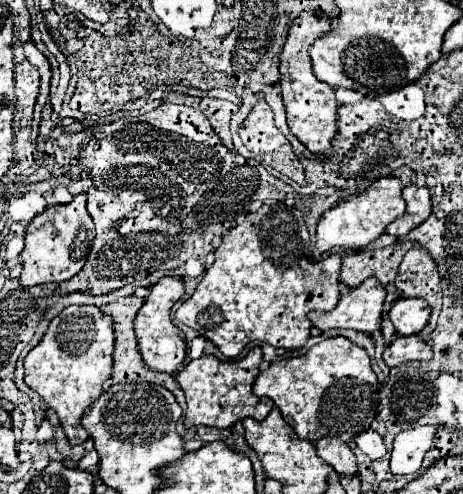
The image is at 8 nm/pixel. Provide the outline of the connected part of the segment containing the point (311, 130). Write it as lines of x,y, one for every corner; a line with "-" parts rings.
303,11
291,25
287,43
281,53
281,97
287,109
287,125
291,133
313,153
331,157
333,155
333,141
335,141
335,115
339,109
339,103
335,99
335,89
327,83
319,81
311,71
311,57
309,47
315,39
327,35
331,31
329,19
319,19
309,11

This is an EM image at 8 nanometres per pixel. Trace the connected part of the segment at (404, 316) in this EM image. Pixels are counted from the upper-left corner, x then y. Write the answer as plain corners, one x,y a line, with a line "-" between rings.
397,299
389,311
395,331
403,337
417,335
429,321
431,307
423,299

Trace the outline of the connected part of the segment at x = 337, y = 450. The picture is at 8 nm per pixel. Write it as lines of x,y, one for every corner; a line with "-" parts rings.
323,437
317,441
317,455
327,461
339,475
355,475
357,461
349,445
337,437

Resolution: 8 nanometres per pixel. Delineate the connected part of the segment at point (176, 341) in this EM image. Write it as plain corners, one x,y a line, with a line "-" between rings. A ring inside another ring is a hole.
161,277
157,281
157,285
151,287
151,293
145,301
145,305
137,311
135,315
135,335
137,335
137,343
139,343
139,351
143,355
143,361
147,367
155,369
155,371
165,371
165,373
173,373
175,369
179,369
179,365
183,363
185,355
187,355
187,343
183,339
181,329
177,329
171,321
171,307
175,301
181,299
181,295
185,293
183,289
183,281
177,277

